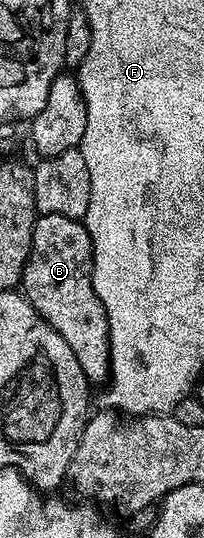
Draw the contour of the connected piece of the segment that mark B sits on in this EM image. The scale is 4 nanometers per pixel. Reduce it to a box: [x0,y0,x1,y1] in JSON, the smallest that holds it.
[21,215,111,384]

